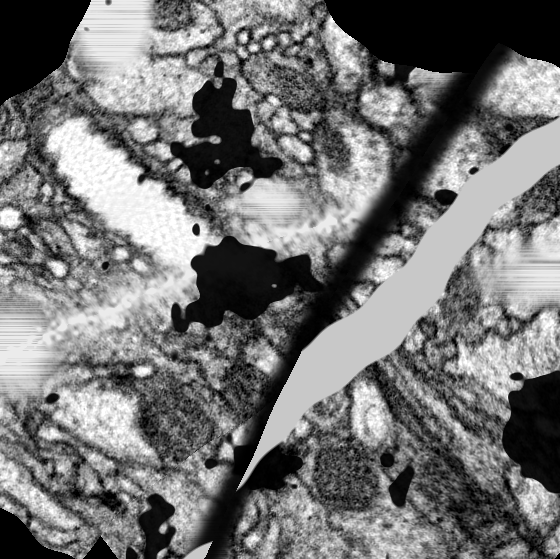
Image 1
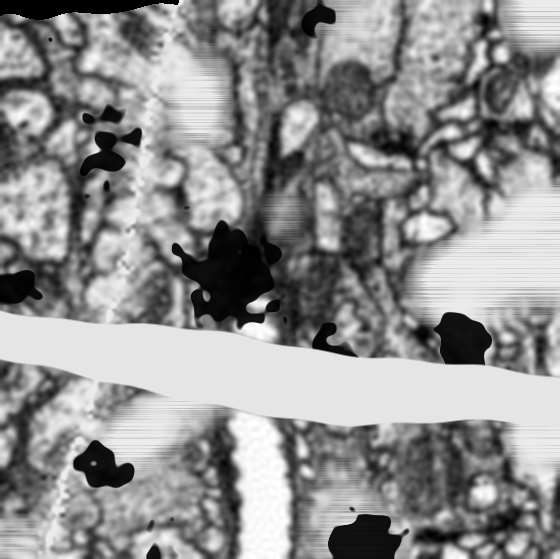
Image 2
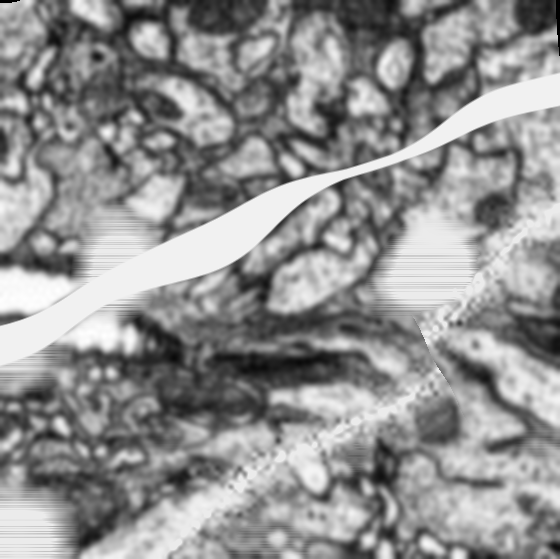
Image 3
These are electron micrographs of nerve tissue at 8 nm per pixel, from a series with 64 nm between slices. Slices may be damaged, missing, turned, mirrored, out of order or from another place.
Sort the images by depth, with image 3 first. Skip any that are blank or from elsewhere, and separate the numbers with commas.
3, 2, 1

